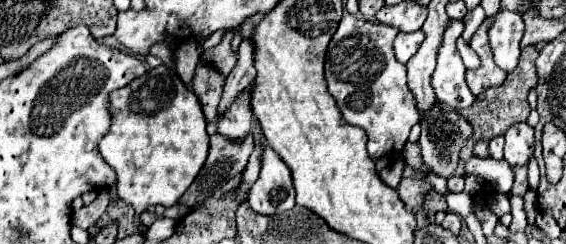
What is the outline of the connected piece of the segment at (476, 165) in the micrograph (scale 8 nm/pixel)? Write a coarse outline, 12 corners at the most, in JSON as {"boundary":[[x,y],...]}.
{"boundary":[[472,157],[466,175],[484,177],[496,193],[510,193],[514,171],[504,159]]}

